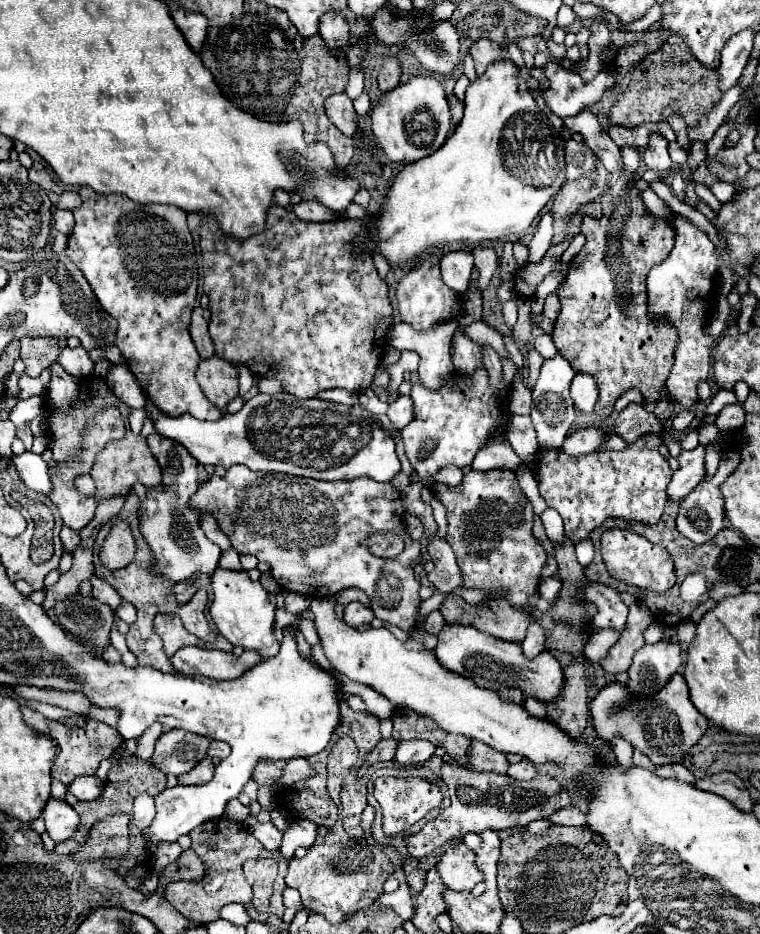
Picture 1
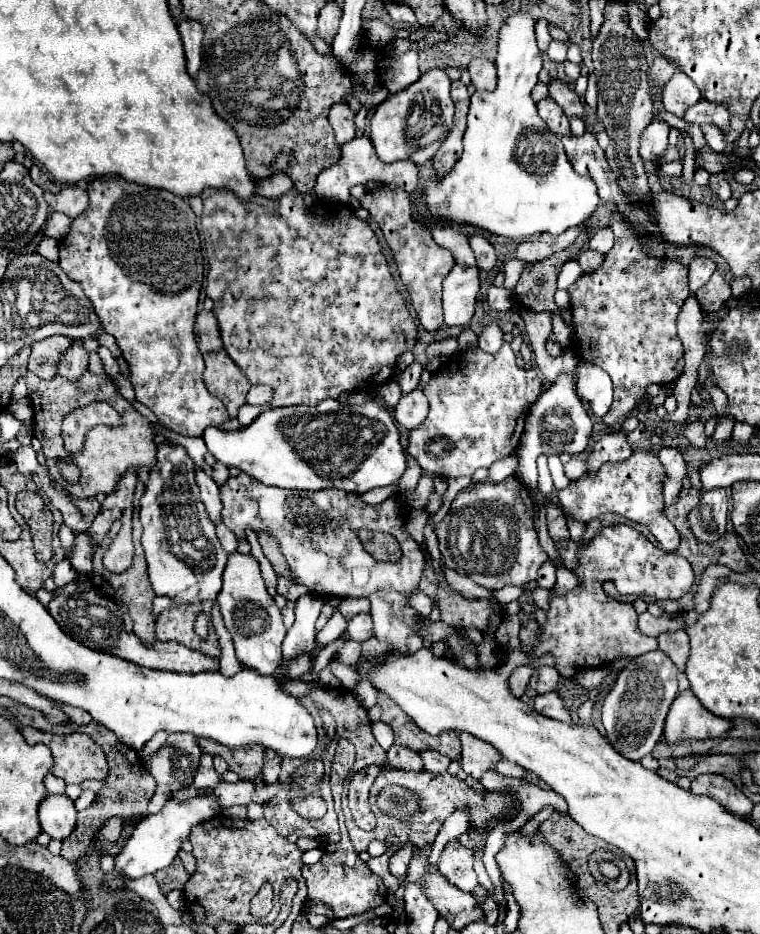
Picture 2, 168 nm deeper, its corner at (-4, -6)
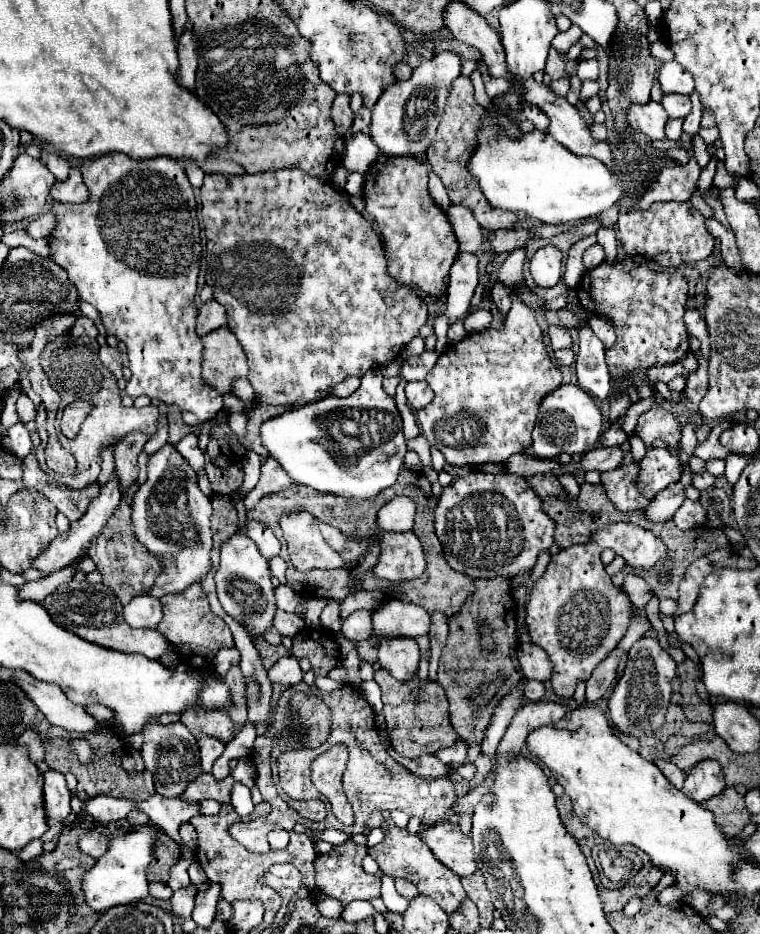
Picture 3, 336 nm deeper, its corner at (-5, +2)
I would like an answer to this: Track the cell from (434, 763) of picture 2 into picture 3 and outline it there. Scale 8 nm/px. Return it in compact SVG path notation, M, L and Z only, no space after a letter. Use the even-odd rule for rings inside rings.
M456 739L456 743L452 747L446 747L446 749L440 749L436 753L436 757L440 761L444 761L446 765L462 765L466 761L466 751L468 751L468 745L462 741L462 739Z

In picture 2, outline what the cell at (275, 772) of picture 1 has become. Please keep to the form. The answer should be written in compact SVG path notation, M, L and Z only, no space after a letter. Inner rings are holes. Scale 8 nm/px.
M205 737L199 739L199 745L205 753L209 755L221 755L229 763L229 771L237 773L241 779L255 781L257 775L263 771L263 757L265 749L255 747L255 749L227 749L215 741L209 741Z

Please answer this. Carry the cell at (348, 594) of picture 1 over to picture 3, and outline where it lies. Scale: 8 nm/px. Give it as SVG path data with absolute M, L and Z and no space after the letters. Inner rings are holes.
M356 591L350 593L342 603L340 603L340 617L346 619L348 615L352 615L358 609L378 609L378 605L382 605L384 597L380 591Z

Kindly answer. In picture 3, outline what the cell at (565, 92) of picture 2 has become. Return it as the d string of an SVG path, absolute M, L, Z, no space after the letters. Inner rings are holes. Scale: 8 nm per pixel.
M552 47L552 49L550 49L550 53L548 53L544 73L548 73L552 79L560 79L560 77L564 77L564 73L566 73L564 57L562 57L554 47Z

